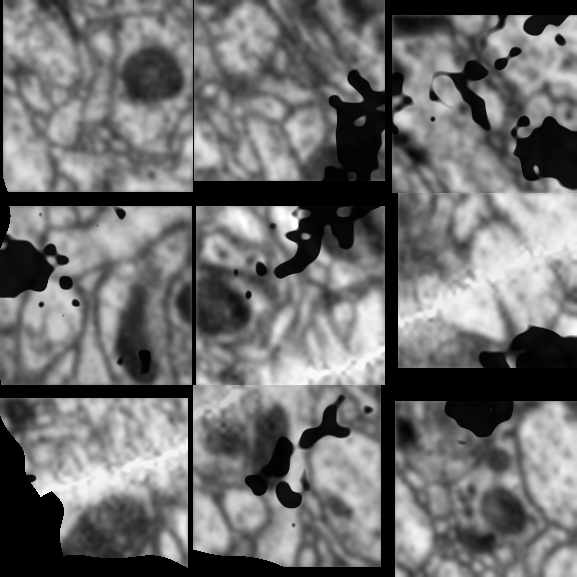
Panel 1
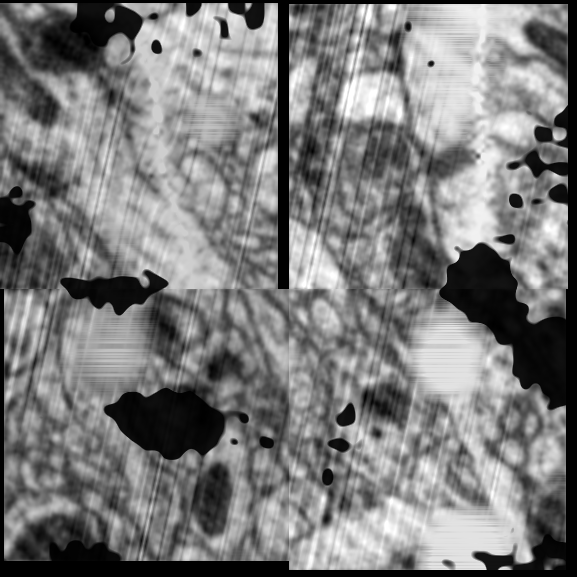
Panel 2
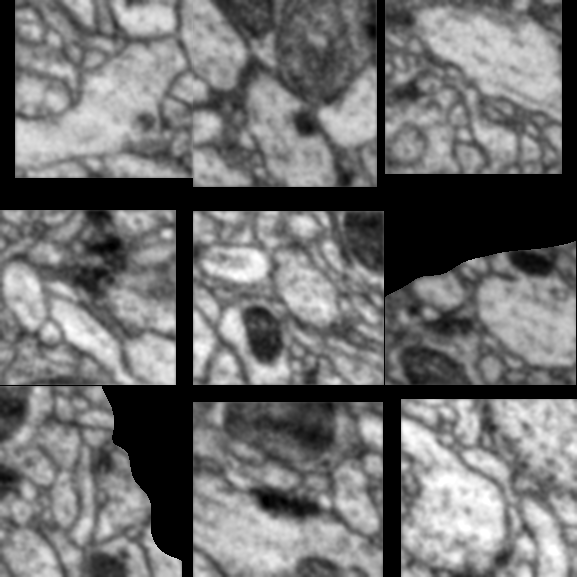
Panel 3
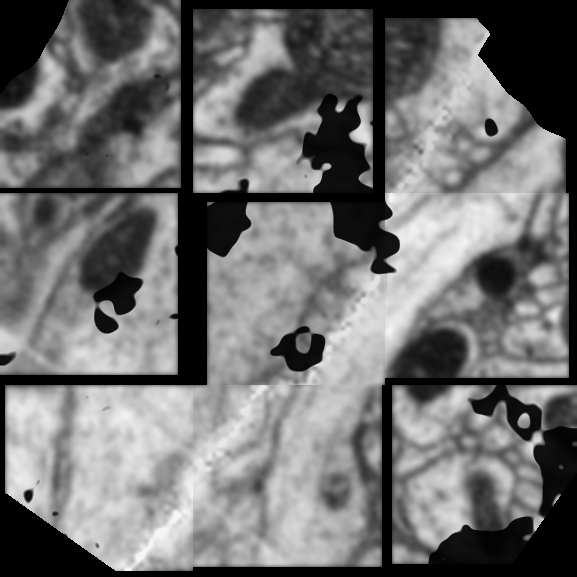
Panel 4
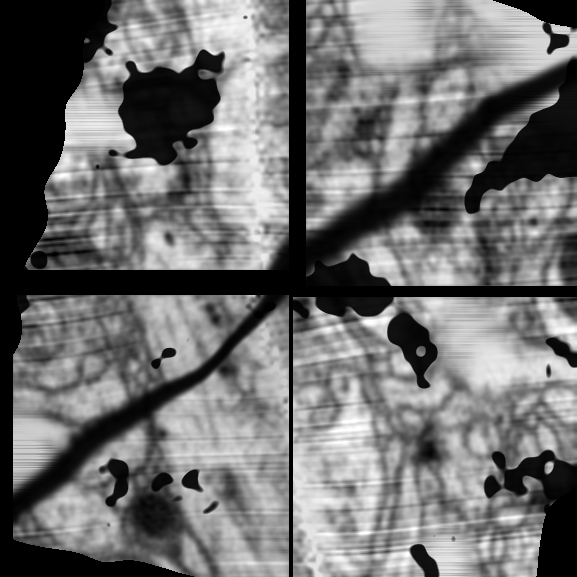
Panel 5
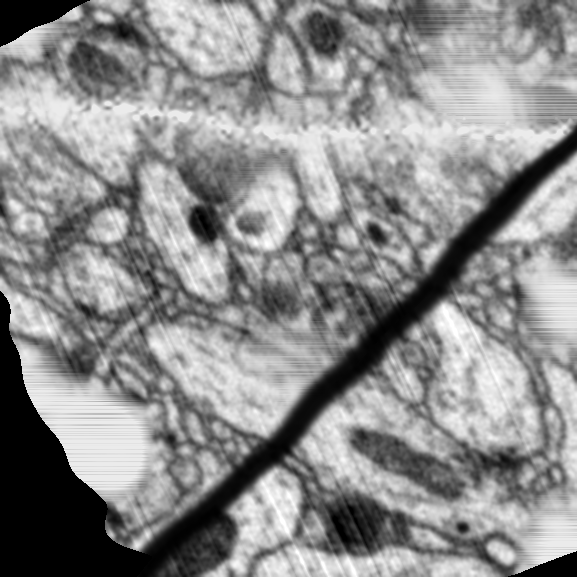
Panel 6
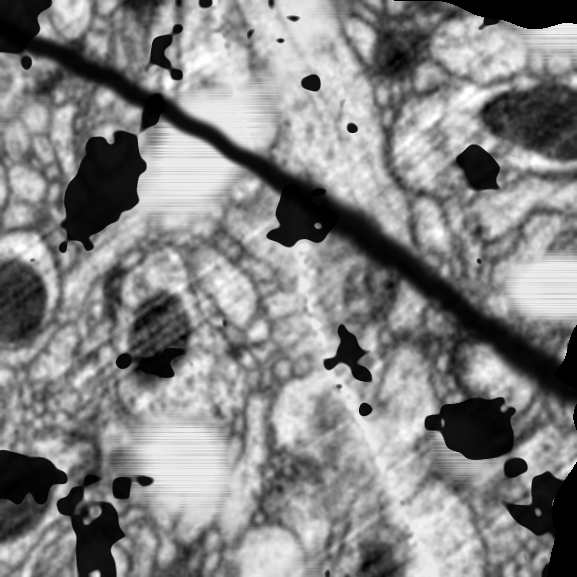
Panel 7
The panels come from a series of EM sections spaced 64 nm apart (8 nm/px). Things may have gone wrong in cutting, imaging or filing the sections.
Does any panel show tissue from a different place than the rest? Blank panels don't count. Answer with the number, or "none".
4

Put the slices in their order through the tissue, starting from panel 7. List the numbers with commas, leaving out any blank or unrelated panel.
7, 5, 6, 3, 2, 1

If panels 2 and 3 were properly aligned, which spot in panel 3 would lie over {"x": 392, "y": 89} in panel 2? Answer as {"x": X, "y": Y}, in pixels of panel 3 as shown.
{"x": 335, "y": 134}

